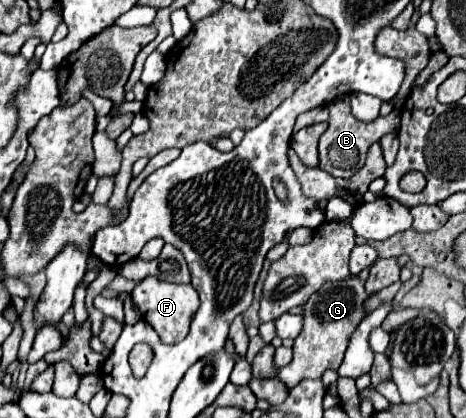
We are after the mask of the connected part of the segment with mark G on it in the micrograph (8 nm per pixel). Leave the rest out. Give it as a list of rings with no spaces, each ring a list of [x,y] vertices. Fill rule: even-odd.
[[[357,276],[339,282],[327,282],[311,296],[303,312],[303,330],[293,344],[293,360],[277,374],[287,390],[295,388],[303,378],[319,378],[325,370],[337,370],[341,366],[351,334],[367,316],[365,300],[369,296],[371,294],[365,292],[365,282]]]

